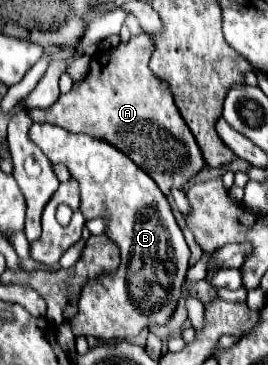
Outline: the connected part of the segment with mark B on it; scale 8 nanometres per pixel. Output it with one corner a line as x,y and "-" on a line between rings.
33,123
29,139
49,157
51,163
63,163
81,187
81,213
85,219
107,217
107,237
121,249
121,267
115,273
101,275
83,287
79,313
71,319
75,335
93,335
105,341
133,339
151,323
165,323
181,295
189,267
189,247
177,225
167,197
157,183
125,153
97,137
69,133
57,125

